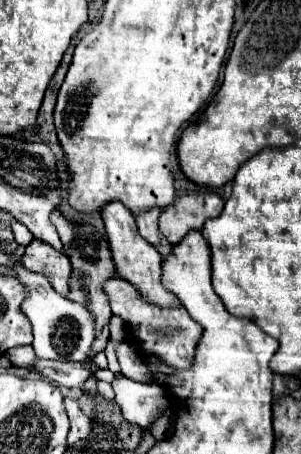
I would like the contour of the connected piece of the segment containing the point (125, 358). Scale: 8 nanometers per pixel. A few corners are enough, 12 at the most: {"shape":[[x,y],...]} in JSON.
{"shape":[[126,343],[116,347],[122,373],[140,383],[154,381],[148,367]]}

